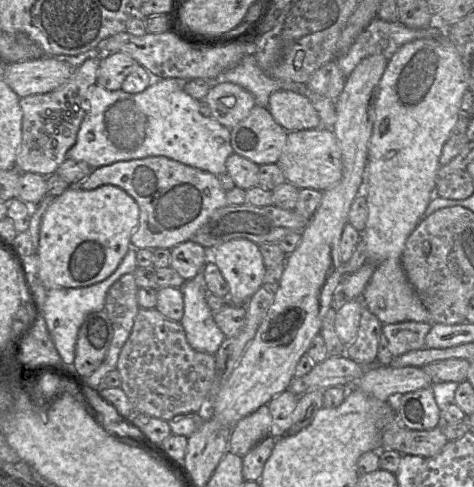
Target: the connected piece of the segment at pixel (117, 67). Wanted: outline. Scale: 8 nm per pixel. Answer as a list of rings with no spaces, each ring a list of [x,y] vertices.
[[[124,53],[102,54],[97,71],[97,84],[110,91],[120,90],[126,77],[140,65]]]

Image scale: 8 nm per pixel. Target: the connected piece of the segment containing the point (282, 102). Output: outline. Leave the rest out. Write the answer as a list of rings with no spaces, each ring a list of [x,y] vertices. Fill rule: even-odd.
[[[277,90],[270,95],[267,108],[288,133],[321,127],[318,112],[310,100],[300,93]]]

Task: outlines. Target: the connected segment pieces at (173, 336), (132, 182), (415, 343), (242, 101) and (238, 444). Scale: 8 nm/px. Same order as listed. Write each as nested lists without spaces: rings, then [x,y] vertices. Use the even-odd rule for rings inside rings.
[[[140,308],[132,331],[119,354],[116,368],[121,377],[120,388],[130,401],[133,412],[169,421],[179,414],[201,411],[214,377],[215,356],[194,350],[180,322],[166,318],[156,308]]]
[[[151,156],[143,159],[120,161],[93,169],[91,174],[79,185],[81,189],[92,190],[102,185],[115,185],[127,192],[138,204],[140,209],[139,223],[131,235],[130,248],[169,249],[192,240],[196,232],[209,220],[219,208],[227,206],[226,192],[219,177],[172,160],[165,156]]]
[[[404,321],[384,324],[382,333],[387,337],[391,354],[396,358],[413,350],[425,348],[425,337],[432,327],[428,322]]]
[[[217,82],[201,101],[209,105],[212,117],[229,129],[245,119],[256,105],[249,91],[231,82]]]
[[[268,405],[242,418],[229,437],[229,452],[244,457],[258,442],[270,436],[272,417]]]

